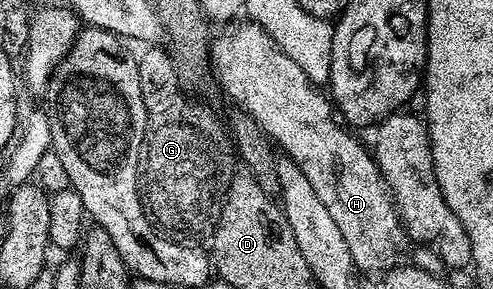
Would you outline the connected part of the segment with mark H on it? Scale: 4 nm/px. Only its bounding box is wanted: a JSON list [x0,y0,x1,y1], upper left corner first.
[211,22,411,273]

